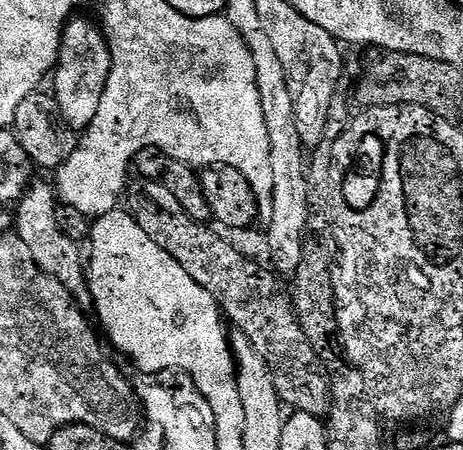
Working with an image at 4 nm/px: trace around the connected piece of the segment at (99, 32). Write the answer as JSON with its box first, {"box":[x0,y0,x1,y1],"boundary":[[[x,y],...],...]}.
{"box":[54,17,112,128],"boundary":[[[73,17],[64,28],[64,39],[60,41],[60,58],[56,61],[54,71],[54,97],[60,110],[67,111],[68,105],[80,110],[76,114],[75,125],[87,128],[92,118],[98,116],[98,108],[102,108],[102,98],[112,71],[112,52],[108,49],[108,40],[103,29],[97,23],[95,26],[90,19],[80,17]]]}

